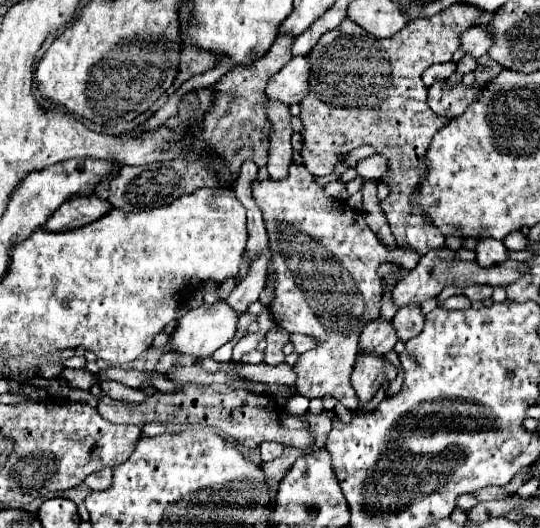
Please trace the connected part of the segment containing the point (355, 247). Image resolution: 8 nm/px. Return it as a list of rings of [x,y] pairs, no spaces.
[[[291,165],[289,177],[283,181],[253,181],[253,197],[263,211],[265,227],[269,233],[269,247],[273,251],[271,265],[275,269],[275,297],[271,301],[271,311],[275,323],[289,333],[305,333],[317,339],[317,347],[313,351],[299,356],[295,363],[297,373],[297,393],[309,399],[333,395],[345,407],[355,409],[359,399],[349,383],[355,355],[359,351],[359,335],[367,321],[379,317],[379,303],[381,303],[381,279],[377,269],[389,261],[396,261],[405,269],[413,269],[421,256],[416,252],[401,247],[387,247],[383,245],[377,235],[369,229],[363,221],[363,215],[345,203],[327,197],[323,187],[315,181],[315,175],[309,175],[303,165]]]

